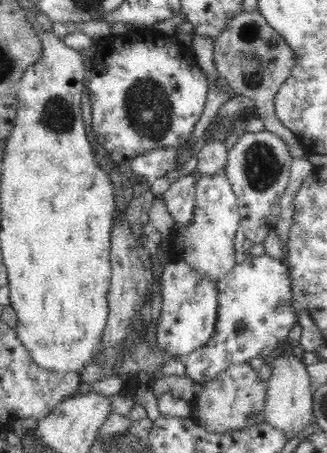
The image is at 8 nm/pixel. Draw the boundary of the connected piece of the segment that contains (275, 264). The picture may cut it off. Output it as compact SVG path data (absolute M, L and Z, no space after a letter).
M247 253L242 263L237 263L217 281L217 313L213 337L184 359L186 377L200 387L214 382L216 375L230 366L276 353L288 339L290 331L299 326L299 317L291 306L289 271L283 260L266 253L262 256Z

